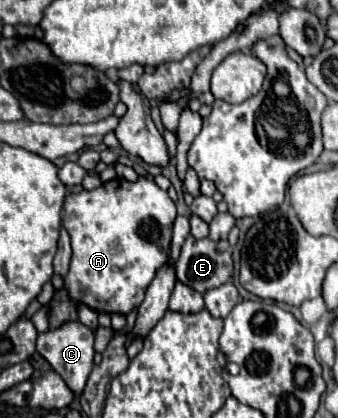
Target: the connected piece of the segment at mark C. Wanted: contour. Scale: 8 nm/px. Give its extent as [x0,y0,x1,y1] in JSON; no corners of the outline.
[37,322,95,396]

